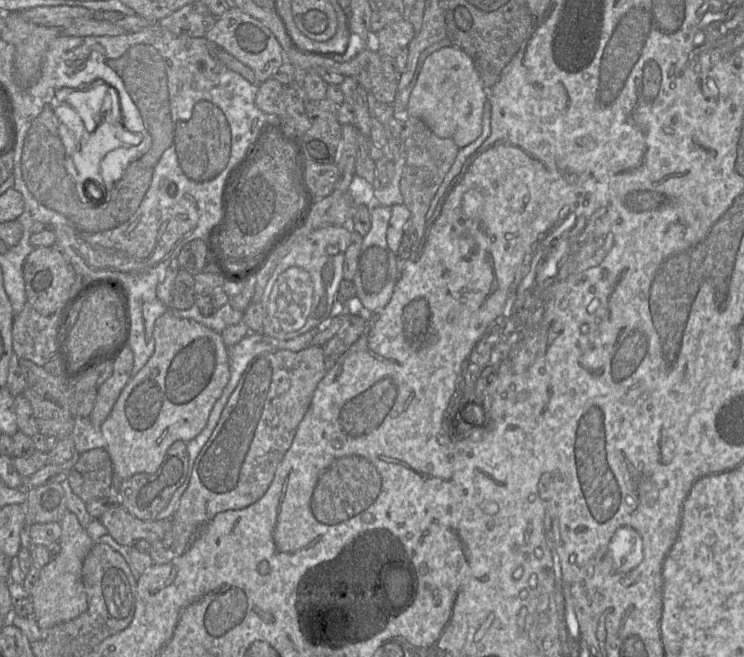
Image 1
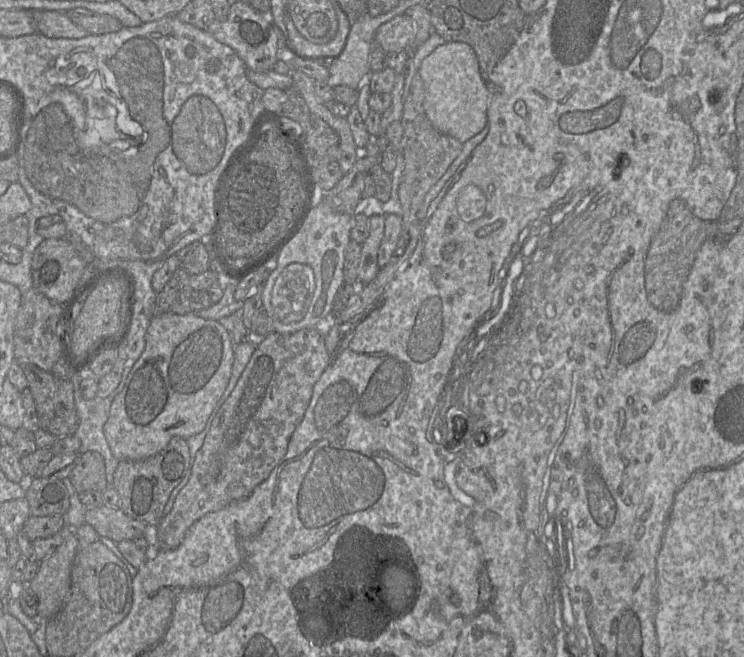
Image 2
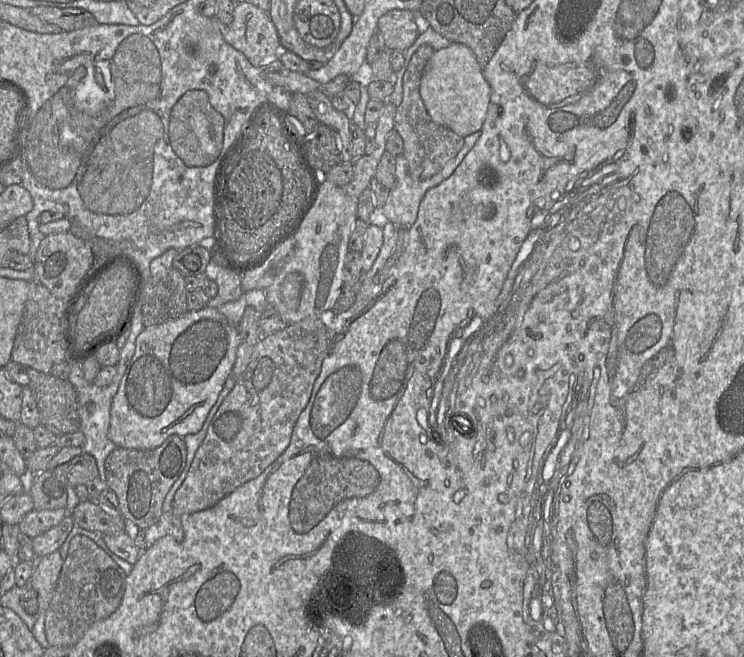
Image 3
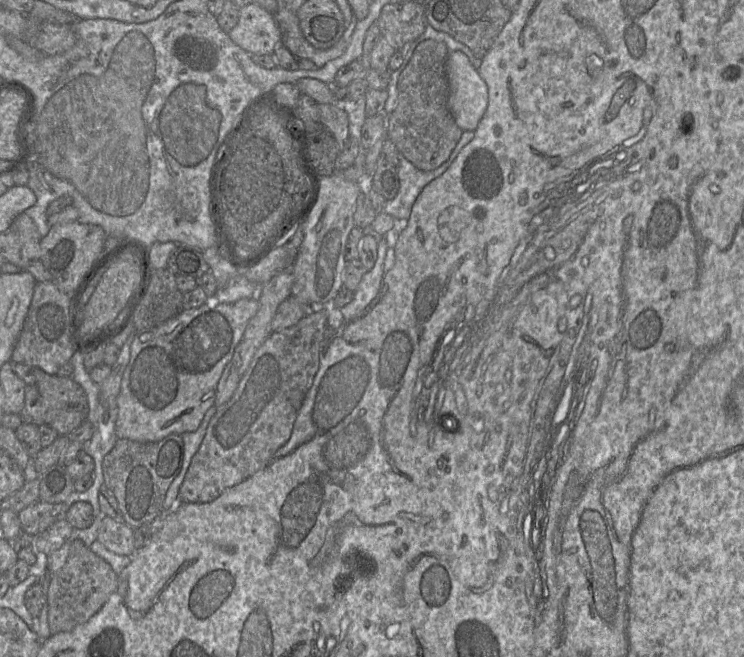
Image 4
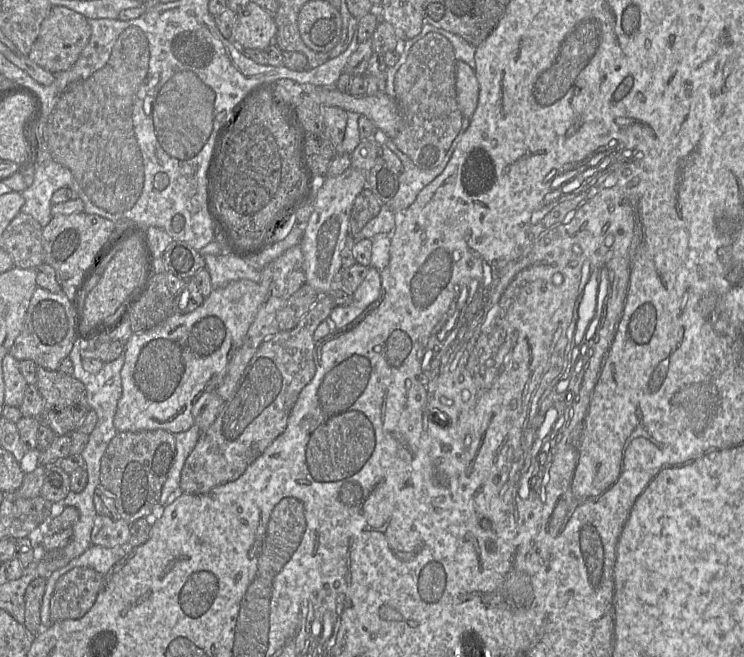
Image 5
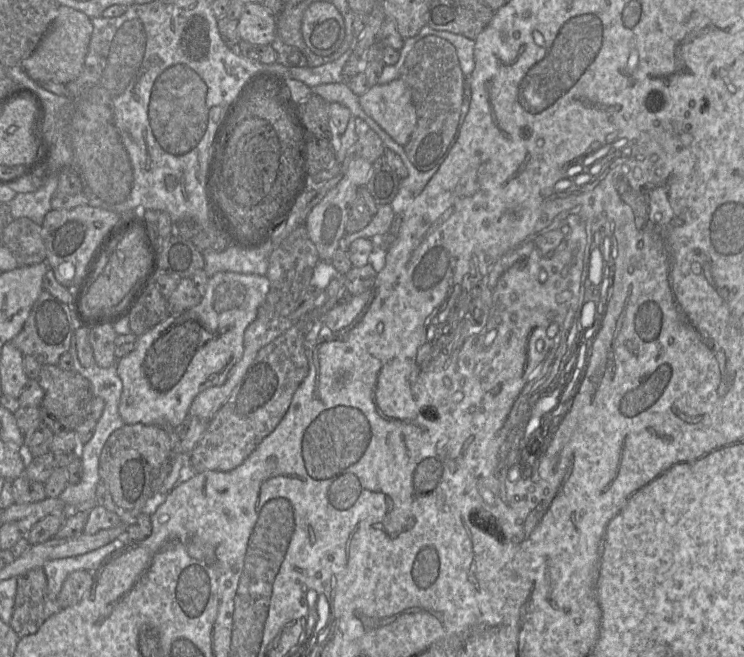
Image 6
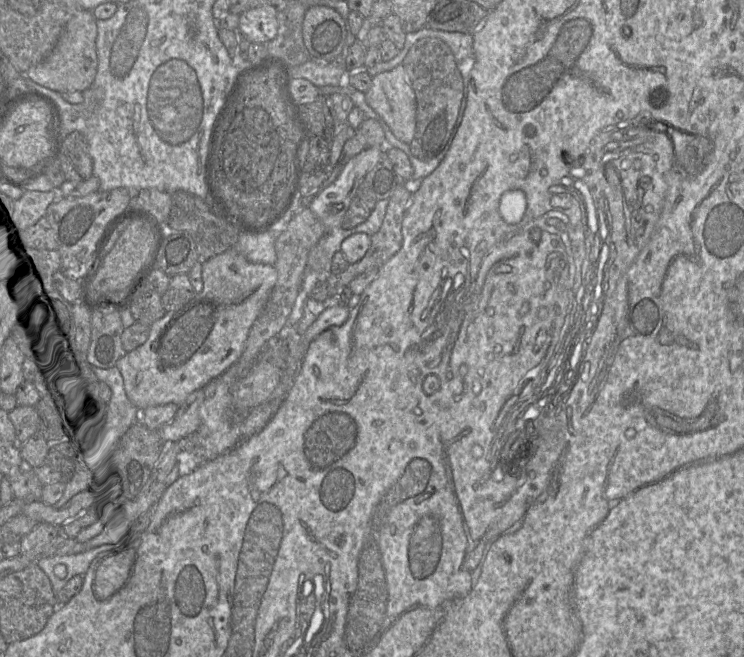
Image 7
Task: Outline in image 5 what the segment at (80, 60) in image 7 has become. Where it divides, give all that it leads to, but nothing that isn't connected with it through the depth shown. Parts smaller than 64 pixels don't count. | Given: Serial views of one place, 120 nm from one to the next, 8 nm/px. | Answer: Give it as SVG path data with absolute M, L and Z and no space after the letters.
M52 7L42 22L40 32L28 57L44 70L53 74L70 69L78 60L91 36L87 19L65 7Z

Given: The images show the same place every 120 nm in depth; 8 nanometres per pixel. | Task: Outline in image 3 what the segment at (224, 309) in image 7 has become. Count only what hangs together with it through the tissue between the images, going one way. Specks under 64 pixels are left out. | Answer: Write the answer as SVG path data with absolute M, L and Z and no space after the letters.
M210 306L145 327L112 400L110 440L117 447L148 450L172 435L199 432L232 373L239 342L238 327Z

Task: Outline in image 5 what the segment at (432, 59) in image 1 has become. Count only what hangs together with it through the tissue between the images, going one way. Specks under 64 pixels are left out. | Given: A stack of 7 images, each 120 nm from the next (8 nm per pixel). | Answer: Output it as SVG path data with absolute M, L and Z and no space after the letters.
M465 62L456 63L456 95L463 116L472 118L479 97L479 83L475 71Z

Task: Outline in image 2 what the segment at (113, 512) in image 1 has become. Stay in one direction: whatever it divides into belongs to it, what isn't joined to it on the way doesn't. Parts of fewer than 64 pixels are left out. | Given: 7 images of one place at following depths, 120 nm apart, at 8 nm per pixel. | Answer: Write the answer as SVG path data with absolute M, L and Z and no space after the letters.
M106 505L86 509L85 523L93 527L100 536L115 543L132 541L144 535L146 528L145 523L131 518L121 508Z

